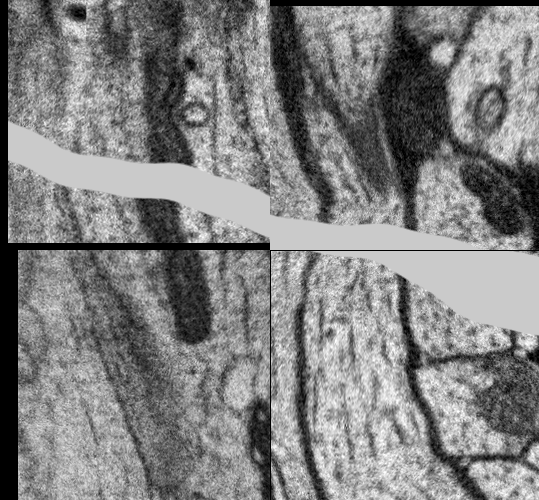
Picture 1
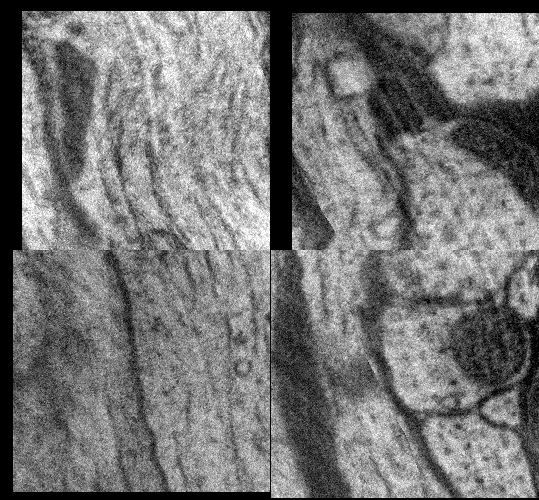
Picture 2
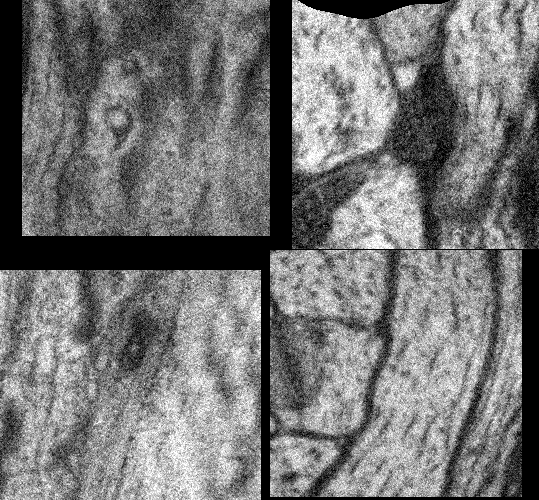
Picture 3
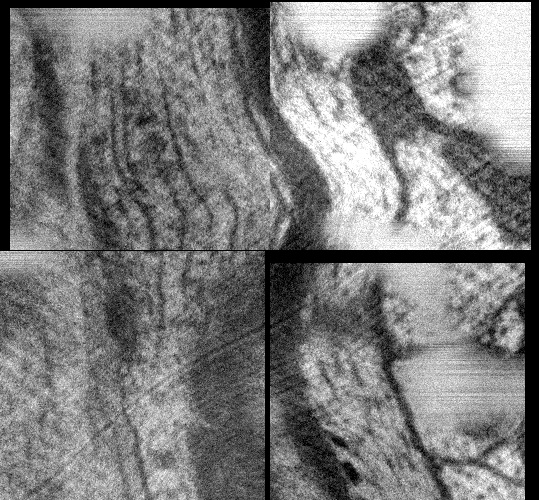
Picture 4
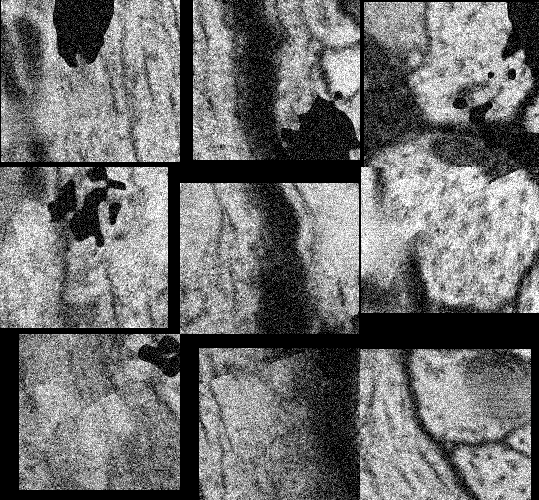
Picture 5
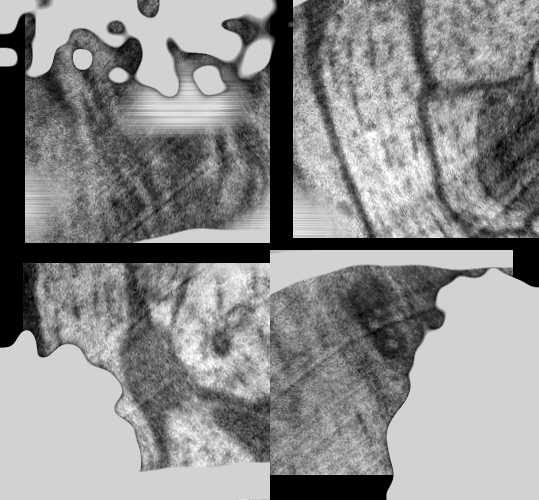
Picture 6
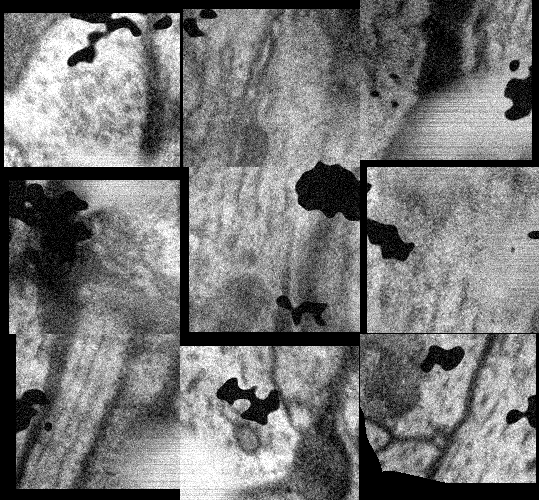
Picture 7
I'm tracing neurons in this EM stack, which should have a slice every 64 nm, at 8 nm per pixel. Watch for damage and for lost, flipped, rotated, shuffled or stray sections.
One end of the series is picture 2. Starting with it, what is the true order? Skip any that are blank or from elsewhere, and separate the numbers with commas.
2, 5, 4, 7, 6, 3, 1

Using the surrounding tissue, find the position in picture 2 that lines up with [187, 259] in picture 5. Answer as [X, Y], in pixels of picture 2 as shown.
[223, 264]

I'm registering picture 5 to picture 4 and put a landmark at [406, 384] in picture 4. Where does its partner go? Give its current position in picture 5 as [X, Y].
[425, 376]

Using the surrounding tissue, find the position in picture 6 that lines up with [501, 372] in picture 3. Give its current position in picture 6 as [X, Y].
[315, 123]

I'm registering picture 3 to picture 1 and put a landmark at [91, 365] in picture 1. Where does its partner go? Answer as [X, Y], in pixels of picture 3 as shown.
[171, 357]

